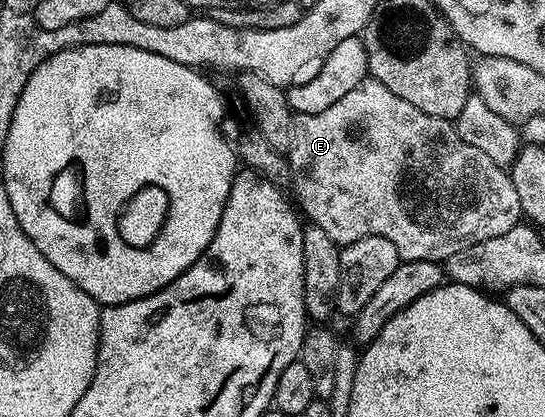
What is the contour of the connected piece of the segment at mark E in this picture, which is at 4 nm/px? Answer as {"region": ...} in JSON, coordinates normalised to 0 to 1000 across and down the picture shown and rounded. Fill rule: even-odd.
{"region":[[[672,185],[648,221],[626,230],[618,249],[596,259],[596,269],[572,273],[541,273],[534,295],[534,357],[530,362],[534,393],[534,434],[538,458],[549,472],[547,492],[556,492],[554,511],[563,511],[561,530],[569,540],[591,547],[604,576],[622,583],[624,592],[639,590],[648,576],[662,576],[662,566],[706,566],[706,576],[721,576],[721,595],[728,595],[734,621],[743,628],[802,628],[818,631],[831,604],[846,604],[846,595],[861,595],[883,576],[905,576],[905,566],[919,566],[934,556],[934,547],[954,540],[960,511],[960,477],[949,436],[936,427],[932,410],[921,398],[905,393],[890,365],[868,355],[868,345],[853,345],[835,312],[833,290],[802,278],[787,278],[772,269],[772,259],[758,259],[745,240],[736,240],[723,221],[714,221],[706,201],[699,201],[684,185]]]}

